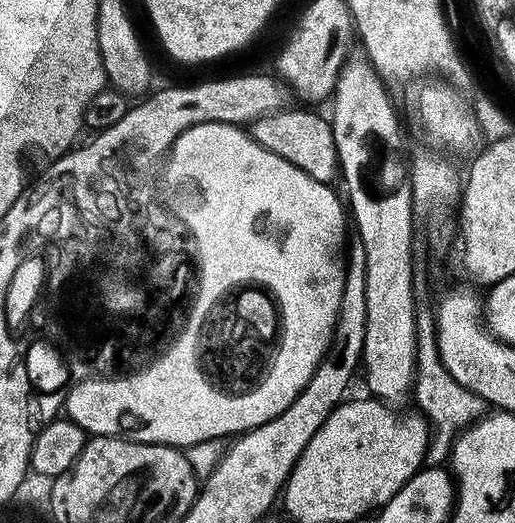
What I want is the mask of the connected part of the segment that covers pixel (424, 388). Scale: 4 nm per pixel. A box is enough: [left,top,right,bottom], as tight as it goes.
[412,308,485,467]

